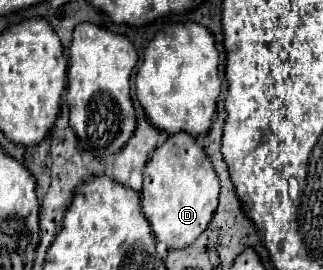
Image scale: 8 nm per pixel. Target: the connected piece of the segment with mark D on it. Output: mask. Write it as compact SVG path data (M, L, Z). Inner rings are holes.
M180 132L168 136L166 142L154 150L150 162L146 164L142 212L146 214L146 220L150 222L158 242L164 242L174 250L186 248L208 228L218 204L218 194L218 176L212 170L206 152L196 144L194 136Z

